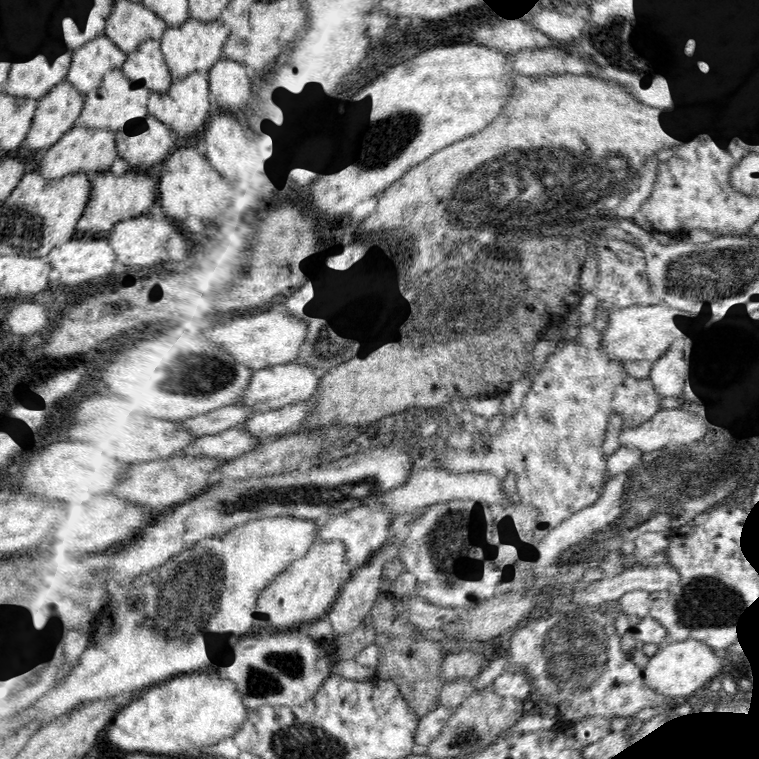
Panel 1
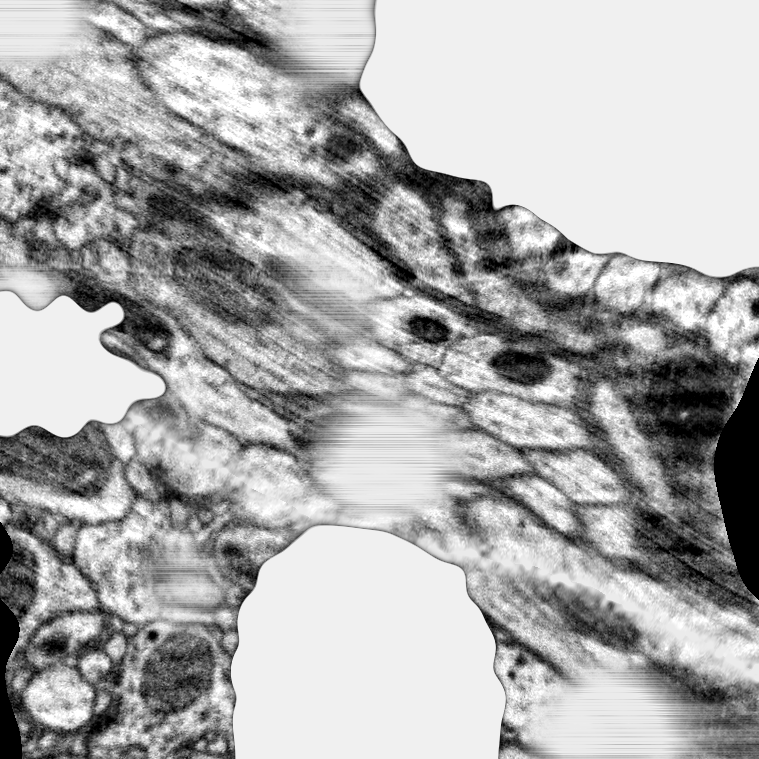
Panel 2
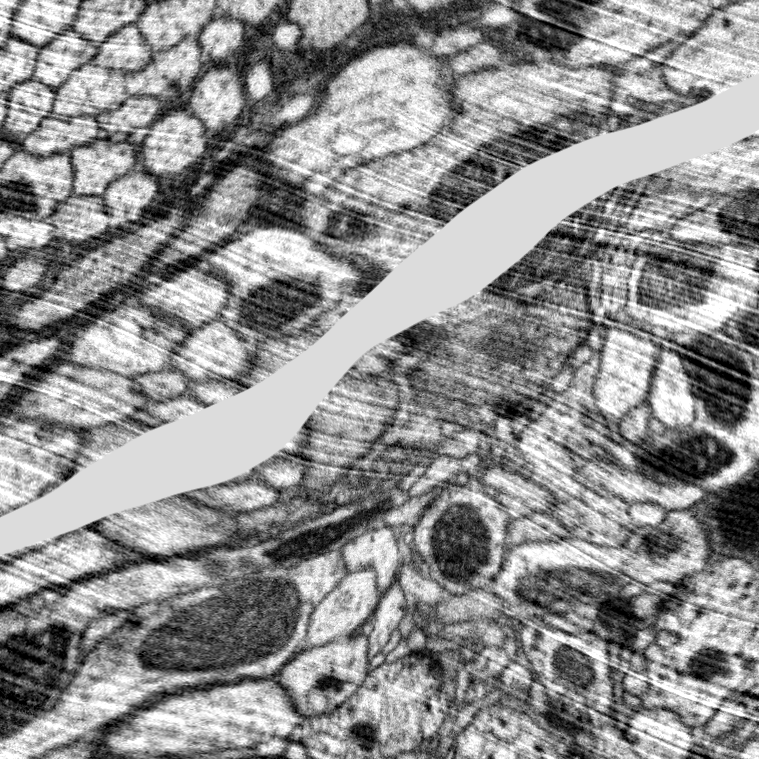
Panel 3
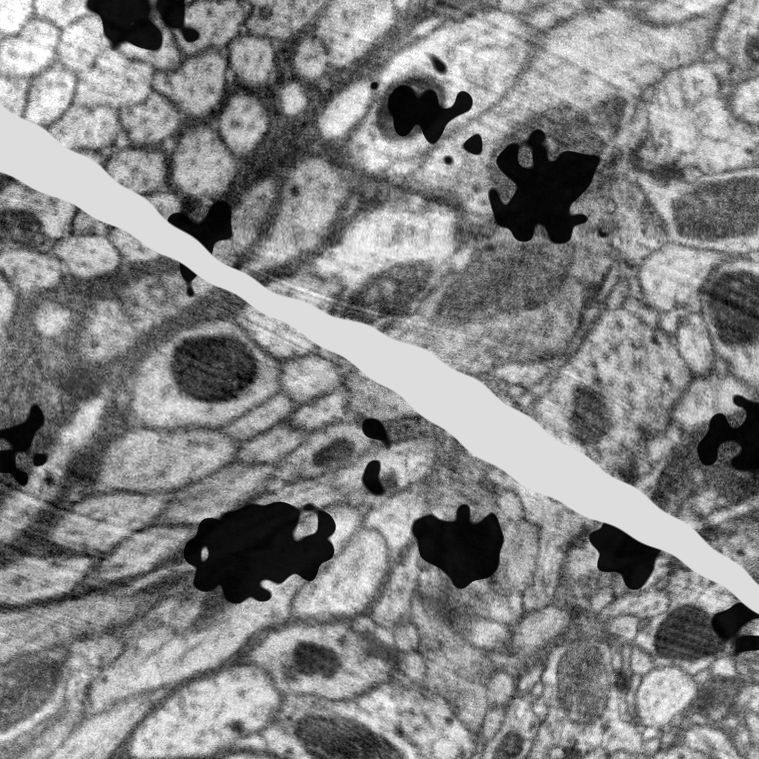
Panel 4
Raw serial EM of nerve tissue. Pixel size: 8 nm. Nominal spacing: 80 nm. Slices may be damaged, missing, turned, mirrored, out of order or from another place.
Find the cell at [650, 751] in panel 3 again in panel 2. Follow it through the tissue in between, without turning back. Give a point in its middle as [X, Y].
[60, 700]

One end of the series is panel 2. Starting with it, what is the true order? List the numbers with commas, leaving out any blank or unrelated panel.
2, 4, 1, 3

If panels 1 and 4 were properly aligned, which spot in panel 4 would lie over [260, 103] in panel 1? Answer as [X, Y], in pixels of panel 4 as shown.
[276, 70]

